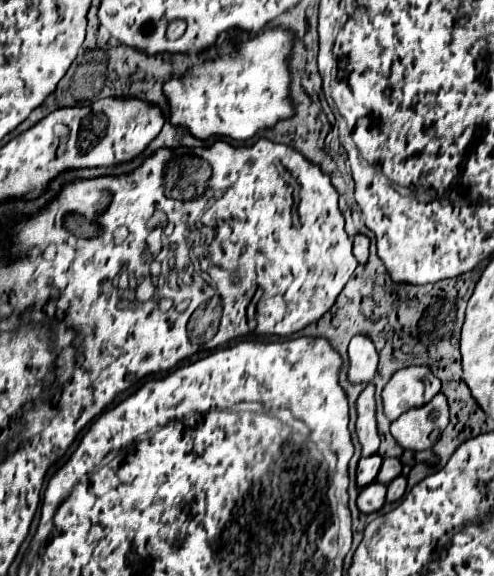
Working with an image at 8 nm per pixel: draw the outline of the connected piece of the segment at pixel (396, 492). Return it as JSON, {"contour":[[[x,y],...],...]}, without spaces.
{"contour":[[[403,475],[395,477],[395,481],[391,481],[391,483],[387,485],[387,503],[399,501],[399,499],[405,495],[405,485],[407,485],[407,481],[405,481]]]}

